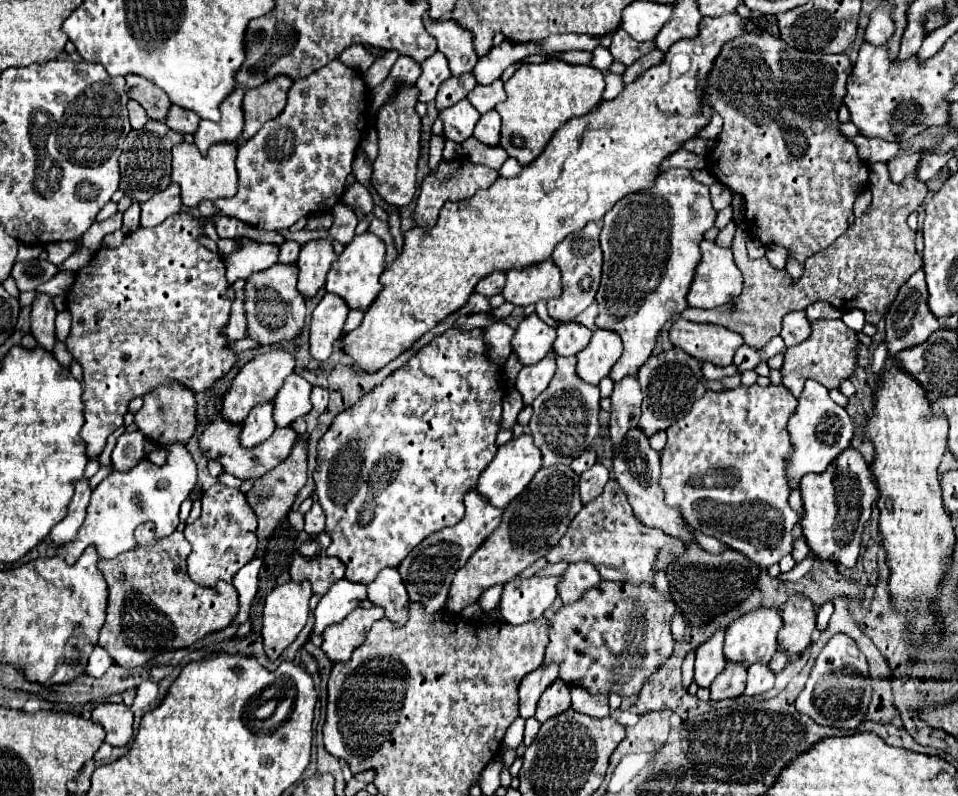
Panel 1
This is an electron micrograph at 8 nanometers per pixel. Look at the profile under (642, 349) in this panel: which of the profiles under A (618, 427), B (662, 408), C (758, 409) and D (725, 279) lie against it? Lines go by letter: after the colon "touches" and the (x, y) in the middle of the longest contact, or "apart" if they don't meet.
A: touches (624, 378)
B: touches (643, 364)
C: apart
D: touches (695, 273)

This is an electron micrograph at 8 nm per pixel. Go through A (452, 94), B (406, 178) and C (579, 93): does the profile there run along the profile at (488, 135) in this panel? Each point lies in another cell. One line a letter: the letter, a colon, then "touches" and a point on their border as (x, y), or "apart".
A: apart
B: apart
C: touches (500, 124)

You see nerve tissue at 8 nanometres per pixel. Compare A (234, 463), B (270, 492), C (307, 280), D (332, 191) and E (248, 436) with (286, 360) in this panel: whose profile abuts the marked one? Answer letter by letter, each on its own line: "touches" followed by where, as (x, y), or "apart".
A: touches (225, 419)
B: apart
C: apart
D: apart
E: touches (253, 408)

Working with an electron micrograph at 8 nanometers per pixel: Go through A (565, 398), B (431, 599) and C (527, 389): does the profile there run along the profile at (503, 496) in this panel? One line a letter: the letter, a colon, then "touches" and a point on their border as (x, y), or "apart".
A: touches (537, 448)
B: touches (487, 501)
C: apart

